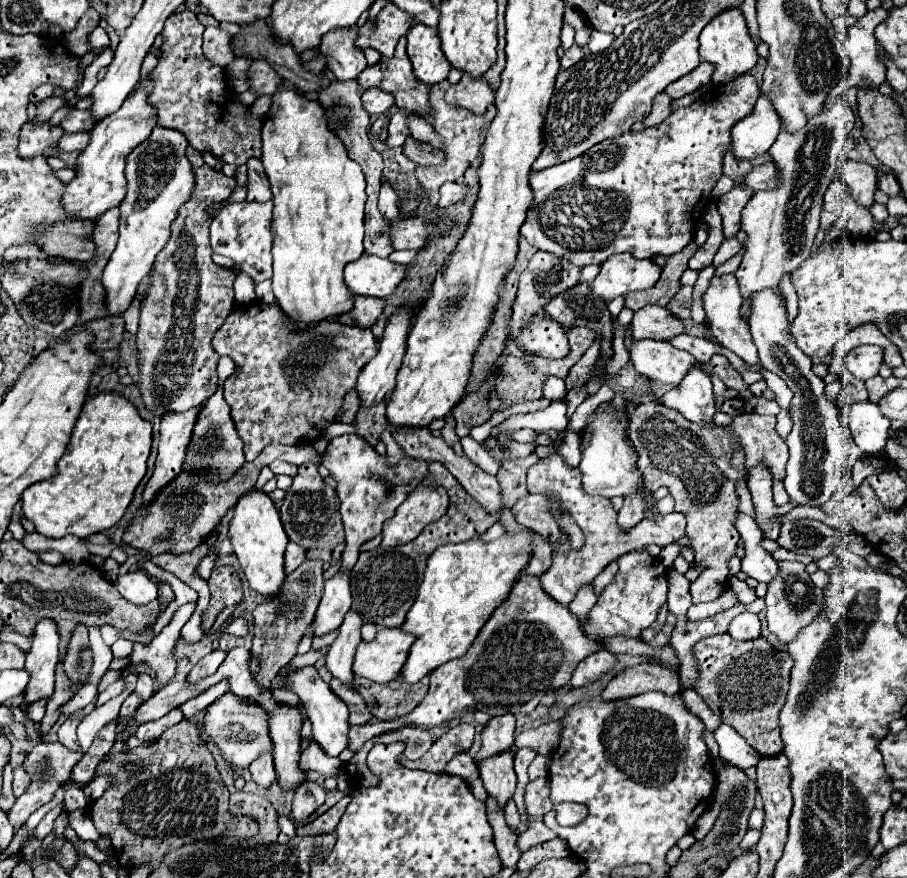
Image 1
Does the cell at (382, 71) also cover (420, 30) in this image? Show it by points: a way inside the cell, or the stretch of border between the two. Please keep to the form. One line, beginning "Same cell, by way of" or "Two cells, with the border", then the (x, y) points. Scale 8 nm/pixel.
Two cells, with the border (406, 35), (406, 51), (412, 64), (413, 74), (419, 82), (424, 82), (430, 87)

